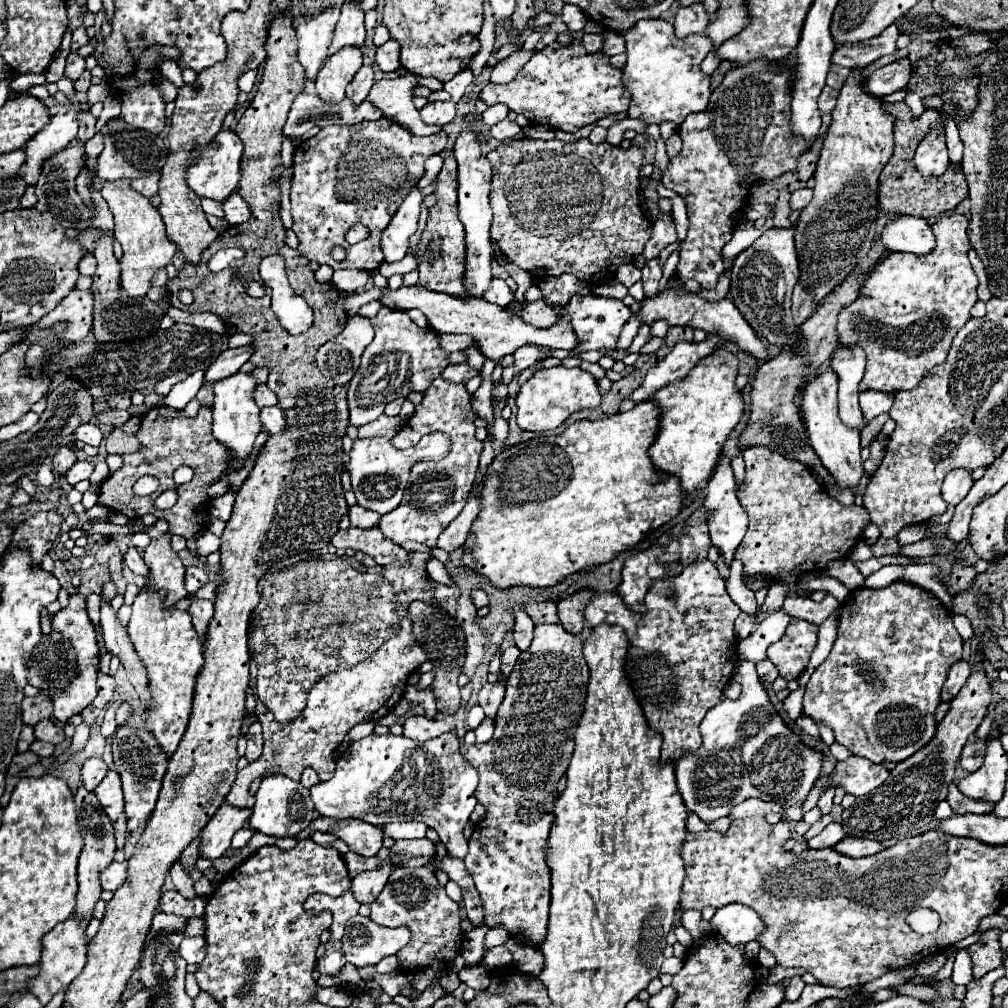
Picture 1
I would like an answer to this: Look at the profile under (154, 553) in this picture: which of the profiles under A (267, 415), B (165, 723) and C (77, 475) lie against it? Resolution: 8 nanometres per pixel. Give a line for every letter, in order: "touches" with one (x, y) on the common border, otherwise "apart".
A: apart
B: touches (165, 607)
C: apart

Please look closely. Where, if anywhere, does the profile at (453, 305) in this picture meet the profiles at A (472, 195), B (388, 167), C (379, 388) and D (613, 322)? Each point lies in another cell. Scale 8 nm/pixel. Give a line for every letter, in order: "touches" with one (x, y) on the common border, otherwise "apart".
A: touches (475, 296)
B: apart
C: touches (394, 308)
D: touches (572, 329)

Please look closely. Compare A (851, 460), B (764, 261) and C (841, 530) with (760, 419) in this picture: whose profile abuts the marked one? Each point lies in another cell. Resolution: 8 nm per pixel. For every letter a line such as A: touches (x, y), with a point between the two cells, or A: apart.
A: touches (804, 422)
B: touches (796, 339)
C: touches (778, 453)

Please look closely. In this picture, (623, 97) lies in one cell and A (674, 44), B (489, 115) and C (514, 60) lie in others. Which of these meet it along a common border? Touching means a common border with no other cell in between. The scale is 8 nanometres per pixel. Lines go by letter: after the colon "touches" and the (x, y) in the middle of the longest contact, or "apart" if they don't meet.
A: touches (626, 89)
B: touches (500, 103)
C: touches (516, 74)

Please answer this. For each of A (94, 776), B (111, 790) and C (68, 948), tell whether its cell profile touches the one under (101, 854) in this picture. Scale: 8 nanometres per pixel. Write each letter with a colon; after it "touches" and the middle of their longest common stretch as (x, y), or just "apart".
A: touches (86, 788)
B: touches (102, 807)
C: touches (79, 918)

